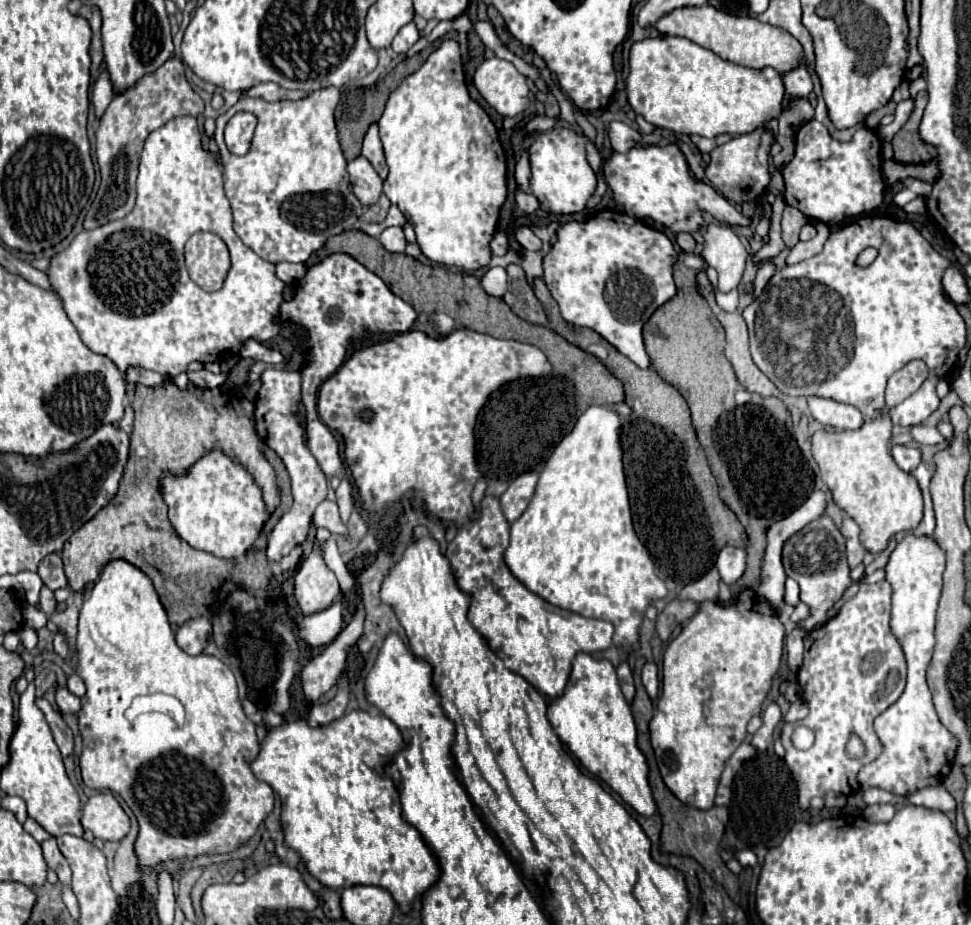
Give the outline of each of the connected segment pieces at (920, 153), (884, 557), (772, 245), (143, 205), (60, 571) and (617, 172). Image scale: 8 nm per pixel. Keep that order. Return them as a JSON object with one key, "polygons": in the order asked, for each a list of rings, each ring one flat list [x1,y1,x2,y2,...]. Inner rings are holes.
{"polygons":[[[920,91,914,99,914,111,910,115,910,119,906,121,906,125,894,135,892,145,894,145,894,159,898,163,910,163,910,165,918,165,918,163,926,163,930,159,936,157,936,147,924,143,918,135,918,127,922,121,922,113,928,101,928,93]],[[892,539,889,542,888,547,886,548,886,551,878,553,878,555,875,556,873,562,865,567,863,575,865,575,866,573,875,572,878,569,883,569,887,565,890,554,895,549,896,545,897,541,895,539]],[[778,195,778,197,776,197,776,201,774,201,774,205,772,205,774,213,772,213,770,239,768,239,768,243,766,243,758,253,754,253,754,255,752,255,752,263,754,263,754,265,764,263,764,261,772,261,774,257,778,257,778,255,786,249,786,245,784,245,784,241,782,241,781,237,781,218,784,207,786,207,784,197,782,197,782,195]],[[176,117,150,133,140,157,136,193,132,213,92,231,82,231,68,249,52,257,48,269,50,283,62,297,64,309,82,341,94,353,112,359,120,371,126,371,126,365,138,365,176,377,186,371,192,361,208,363,236,355,250,337,256,341,272,339,280,331,274,317,278,305,284,301,284,283,276,277,274,265,254,255,232,231,232,211,222,189,222,165,214,161,212,153,204,151,194,117],[198,231,210,231,222,237,230,251,232,269,228,271,222,289,214,293,202,291,184,267,184,243]],[[60,553,46,555,46,557,40,561,38,575,42,577,44,585,50,587,52,591,68,587,68,579,66,579,66,573,64,573,64,565,62,565,62,557,60,557]],[[676,145,634,147,628,153,614,153,604,165,604,175,614,191,614,201,620,203,628,215,636,219,652,219,674,233,700,231,704,227,704,211,708,211,716,221,732,227,750,223,750,219,746,219,742,211,726,201,712,185,690,173,690,165]]]}

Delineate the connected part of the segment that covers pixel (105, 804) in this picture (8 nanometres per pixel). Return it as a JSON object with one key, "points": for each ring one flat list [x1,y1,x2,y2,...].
{"points":[[98,793,98,795,90,797,82,809,82,827,90,829,94,833,94,837,98,837,102,841,120,841,130,831,130,819,112,793]]}

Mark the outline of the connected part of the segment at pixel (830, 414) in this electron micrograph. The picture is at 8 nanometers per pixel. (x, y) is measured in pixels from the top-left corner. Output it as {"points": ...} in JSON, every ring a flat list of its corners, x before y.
{"points":[[808,397,808,407,810,413,816,421,820,421,822,425,834,427,834,429,848,429,848,427,860,427,860,423,864,421,862,413,856,411,856,407,846,405,846,403,838,403,834,399,824,399,824,397]]}

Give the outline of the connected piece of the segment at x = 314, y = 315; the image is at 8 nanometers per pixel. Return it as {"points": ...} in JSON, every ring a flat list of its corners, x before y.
{"points":[[332,253,306,271,306,275,298,281,296,295,280,305,276,321,294,321,308,329,310,355,308,363,302,369,302,403,306,405,308,449,316,457,324,475,330,479,332,475,340,475,344,467,338,455,338,441,318,417,316,409,318,387,332,373,338,371,354,343,360,343,366,331,372,333,410,331,416,321,416,311,398,295,394,295,376,273,366,269,354,257,346,253]]}

